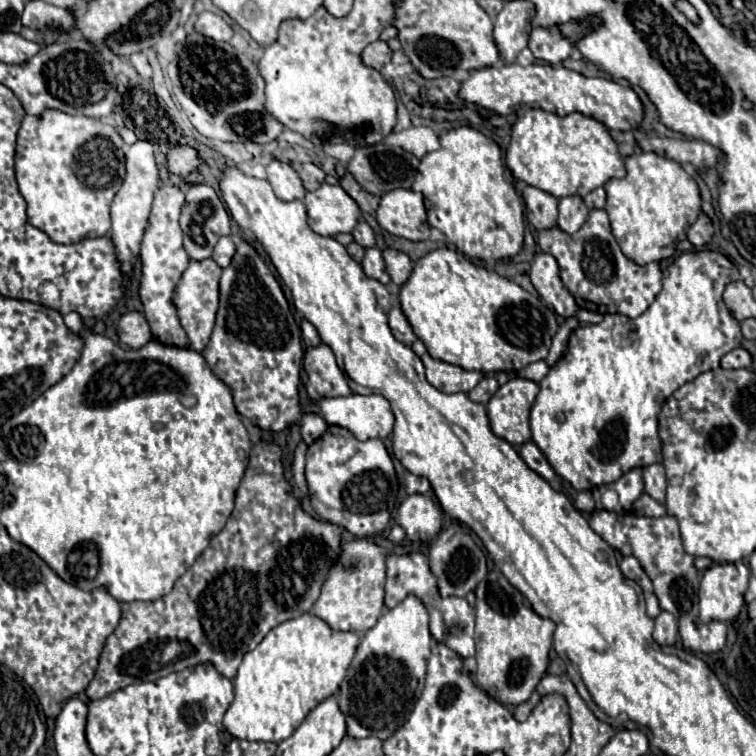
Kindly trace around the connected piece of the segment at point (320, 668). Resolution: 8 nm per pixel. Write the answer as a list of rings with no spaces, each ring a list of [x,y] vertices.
[[[310,612],[278,624],[244,656],[234,678],[236,696],[224,714],[224,728],[234,738],[244,740],[286,740],[310,710],[338,692],[356,646],[356,632],[336,632]]]

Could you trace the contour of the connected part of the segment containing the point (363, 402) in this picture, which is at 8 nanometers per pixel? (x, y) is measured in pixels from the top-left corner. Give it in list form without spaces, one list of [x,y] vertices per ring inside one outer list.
[[[350,394],[344,398],[322,398],[322,418],[328,424],[342,426],[358,440],[390,436],[394,426],[394,414],[390,402],[380,394],[360,396]]]

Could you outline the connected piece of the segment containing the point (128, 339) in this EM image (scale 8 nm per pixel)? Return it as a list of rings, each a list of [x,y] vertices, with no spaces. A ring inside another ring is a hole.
[[[126,312],[118,322],[120,342],[130,348],[140,348],[152,340],[150,326],[140,312]]]

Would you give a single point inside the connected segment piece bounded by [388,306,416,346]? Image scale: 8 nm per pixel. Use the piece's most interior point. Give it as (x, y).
(399, 325)

